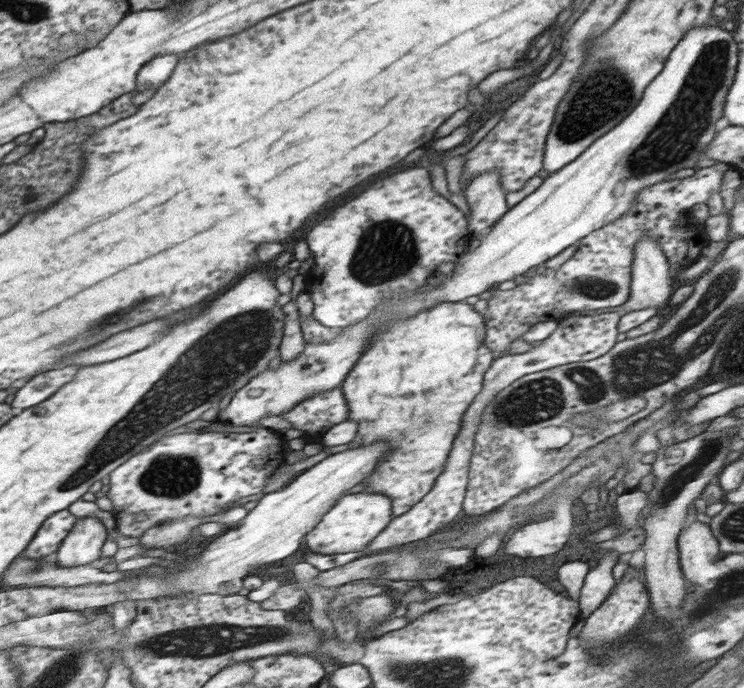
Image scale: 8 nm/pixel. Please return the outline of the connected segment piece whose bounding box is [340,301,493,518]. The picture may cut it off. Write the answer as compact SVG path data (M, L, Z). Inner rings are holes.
M464 301L460 302L437 302L437 304L433 304L431 308L427 308L427 310L421 310L421 312L415 312L415 316L409 316L409 318L395 318L395 320L389 320L389 322L385 322L385 324L377 324L377 328L373 328L373 330L377 329L378 332L375 333L372 336L372 340L370 341L370 344L368 345L368 348L364 352L363 355L360 356L360 360L357 361L357 364L355 364L354 368L349 372L349 376L345 377L344 382L340 384L341 393L344 396L344 400L346 402L349 402L347 404L349 412L351 412L351 416L347 416L347 420L353 420L353 422L357 422L357 434L355 434L355 437L351 439L347 443L348 450L353 450L353 448L361 448L361 446L369 446L371 442L377 442L377 440L385 440L387 442L387 446L389 446L389 457L387 457L387 460L383 459L381 461L381 468L377 468L376 470L373 470L369 475L368 478L365 478L361 485L365 485L363 489L361 489L361 492L369 492L369 494L383 494L383 496L389 497L389 500L392 501L392 516L393 518L395 516L403 515L404 512L407 512L411 507L415 506L416 503L419 503L421 500L421 496L425 496L425 494L428 494L430 491L429 488L433 486L433 482L435 482L435 478L437 476L441 476L442 472L445 468L445 460L448 460L449 452L452 450L452 444L453 438L455 438L455 434L457 432L460 432L459 426L461 426L461 420L465 416L466 412L468 411L469 406L472 404L472 401L475 399L475 397L479 394L480 389L483 387L483 377L484 373L487 371L487 368L489 367L489 364L491 363L491 360L493 360L493 356L491 356L491 350L485 346L484 341L486 338L483 338L483 336L486 336L485 328L483 328L483 322L481 322L481 316L479 314L475 314L473 310L471 310L471 306L469 304L465 303Z

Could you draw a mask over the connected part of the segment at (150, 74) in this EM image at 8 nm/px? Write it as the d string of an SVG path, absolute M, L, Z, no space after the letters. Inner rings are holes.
M163 54L140 67L139 74L136 76L136 92L159 88L171 74L173 67L177 64L178 55Z

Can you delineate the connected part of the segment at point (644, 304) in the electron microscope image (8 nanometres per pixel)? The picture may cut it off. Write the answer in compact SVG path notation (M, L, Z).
M643 236L641 240L637 240L637 242L633 244L633 250L632 292L631 295L629 295L628 302L625 303L624 306L621 306L621 310L628 313L651 308L651 306L659 309L662 304L667 302L673 291L673 278L669 277L669 265L663 252L661 252L659 238Z

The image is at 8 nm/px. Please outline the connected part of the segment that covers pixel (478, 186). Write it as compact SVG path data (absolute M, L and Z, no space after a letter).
M495 170L468 180L463 193L469 209L468 237L478 240L485 228L490 228L507 212L506 193L499 184L499 174Z

